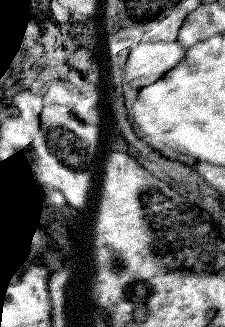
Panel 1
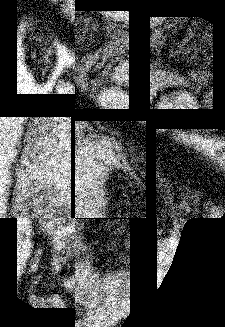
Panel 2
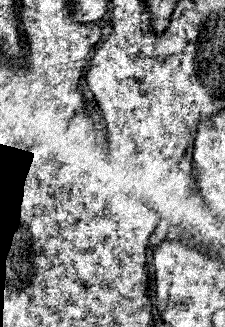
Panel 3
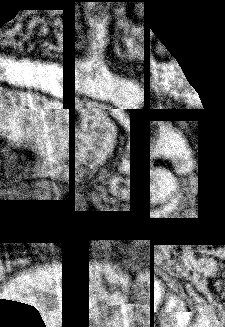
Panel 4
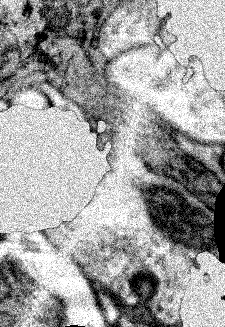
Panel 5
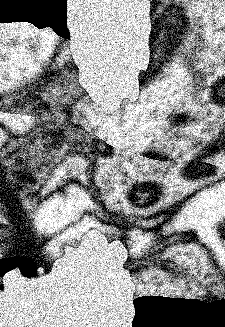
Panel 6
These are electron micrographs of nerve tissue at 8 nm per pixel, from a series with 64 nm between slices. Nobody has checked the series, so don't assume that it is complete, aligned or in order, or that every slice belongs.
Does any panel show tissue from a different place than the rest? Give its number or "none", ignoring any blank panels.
3

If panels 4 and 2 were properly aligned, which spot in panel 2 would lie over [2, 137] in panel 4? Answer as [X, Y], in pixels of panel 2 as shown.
[111, 213]

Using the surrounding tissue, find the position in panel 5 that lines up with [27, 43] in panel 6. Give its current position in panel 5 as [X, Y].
[204, 107]

